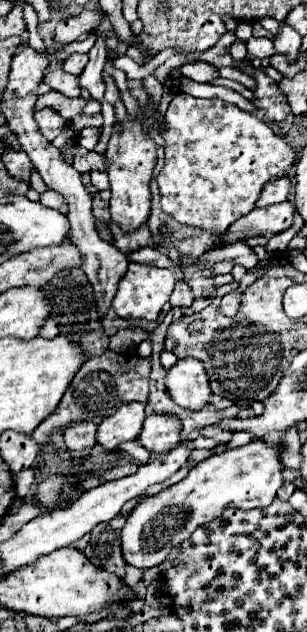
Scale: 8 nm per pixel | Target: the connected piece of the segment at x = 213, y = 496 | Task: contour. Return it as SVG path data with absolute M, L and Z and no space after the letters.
M256 440L246 446L214 454L196 464L182 482L158 492L156 496L144 498L134 508L120 532L124 560L130 566L142 570L158 566L158 562L162 562L158 552L168 554L172 546L178 546L182 540L186 540L198 526L214 520L218 514L224 512L224 508L252 510L268 506L276 498L282 482L284 480L278 446Z

